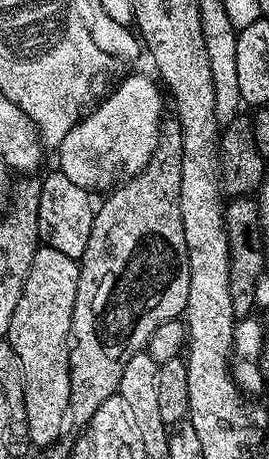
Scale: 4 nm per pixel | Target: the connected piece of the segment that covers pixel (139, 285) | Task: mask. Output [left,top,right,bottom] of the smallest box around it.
[68,119,190,425]

